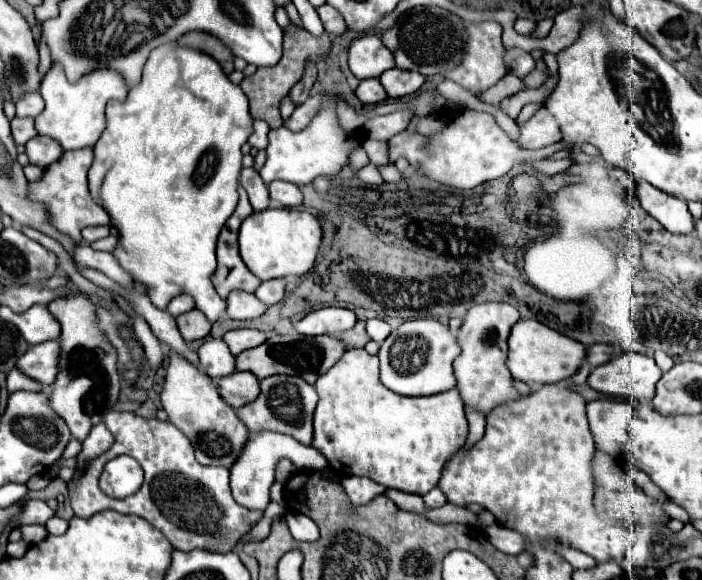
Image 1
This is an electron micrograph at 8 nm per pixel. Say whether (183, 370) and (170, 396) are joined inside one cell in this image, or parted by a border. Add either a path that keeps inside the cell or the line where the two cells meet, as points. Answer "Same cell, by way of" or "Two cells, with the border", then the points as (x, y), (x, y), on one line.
Same cell, by way of (174, 383)

